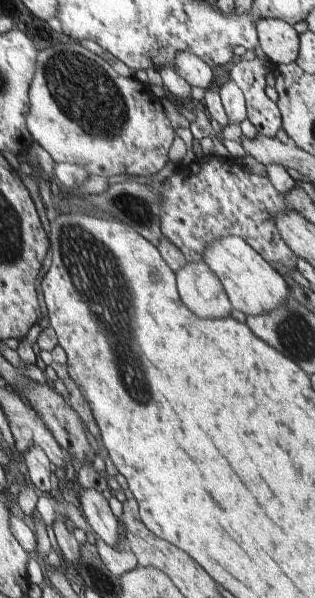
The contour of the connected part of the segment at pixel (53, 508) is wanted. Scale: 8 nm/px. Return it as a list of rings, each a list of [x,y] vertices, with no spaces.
[[[39,494],[35,512],[39,513],[39,516],[43,518],[44,523],[47,525],[52,526],[55,519],[63,518],[65,523],[73,521],[77,528],[90,530],[89,523],[81,516],[76,506],[65,501],[56,501],[48,494]]]

